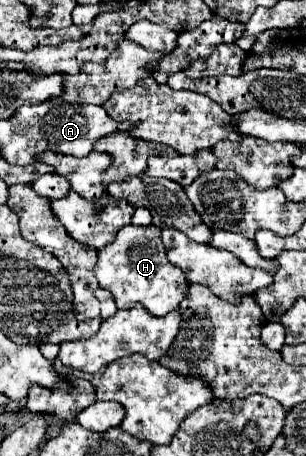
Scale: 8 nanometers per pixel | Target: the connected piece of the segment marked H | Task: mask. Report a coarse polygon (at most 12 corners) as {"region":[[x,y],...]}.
{"region":[[125,225],[95,275],[119,309],[175,311],[185,273],[161,229]]}

